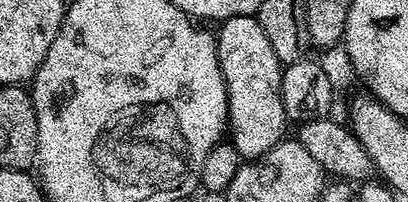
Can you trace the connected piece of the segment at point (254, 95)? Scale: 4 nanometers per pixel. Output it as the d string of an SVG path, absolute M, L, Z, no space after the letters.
M234 16L218 25L217 43L219 45L219 65L223 71L223 81L227 87L227 115L229 117L229 140L237 146L244 161L256 160L264 156L273 146L284 139L283 132L289 127L285 114L285 106L281 98L281 78L284 65L280 64L277 54L273 54L273 46L269 38L265 38L265 30L261 30L255 16Z

